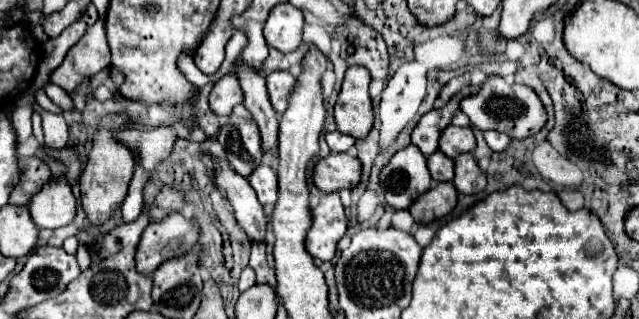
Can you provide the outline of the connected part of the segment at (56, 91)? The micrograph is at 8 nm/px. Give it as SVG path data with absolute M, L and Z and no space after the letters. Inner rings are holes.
M48 82L44 90L46 90L48 98L50 98L54 104L58 104L64 112L66 112L66 110L72 110L72 100L70 100L70 96L68 96L60 86L56 86L56 84Z

